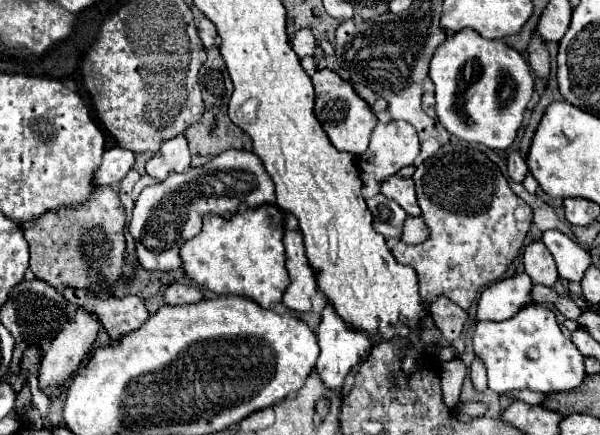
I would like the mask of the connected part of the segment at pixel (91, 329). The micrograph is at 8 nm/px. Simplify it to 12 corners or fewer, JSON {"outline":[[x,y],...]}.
{"outline":[[78,309],[42,357],[40,387],[48,397],[78,369],[98,323]]}

